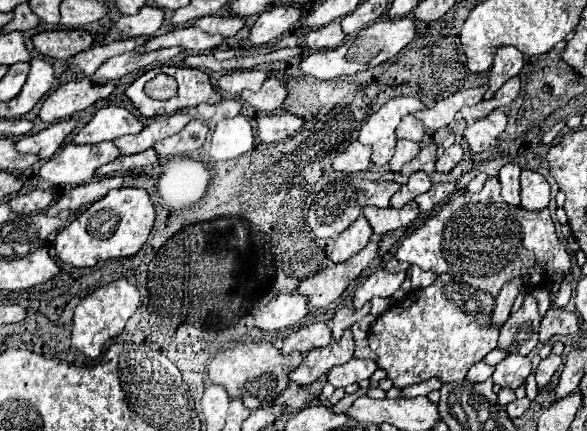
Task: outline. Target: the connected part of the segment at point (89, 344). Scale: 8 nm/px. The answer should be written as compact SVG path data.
M115 280L107 286L97 288L89 296L85 296L75 308L73 330L71 330L73 346L81 354L85 354L89 358L97 358L101 354L103 346L123 332L127 320L135 314L137 308L139 308L139 290L133 284L129 284L127 280Z

